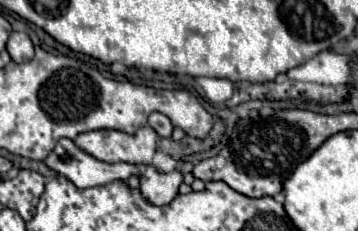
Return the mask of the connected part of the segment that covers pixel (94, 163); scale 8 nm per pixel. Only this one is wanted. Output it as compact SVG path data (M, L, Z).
M61 139L55 149L49 153L49 157L45 159L45 165L61 175L65 175L69 181L73 181L77 187L95 187L95 185L105 185L111 183L115 179L127 181L131 175L139 175L139 165L133 163L103 163L97 161L95 157L91 157L89 153L85 153L83 149L75 147L75 143L71 139Z

